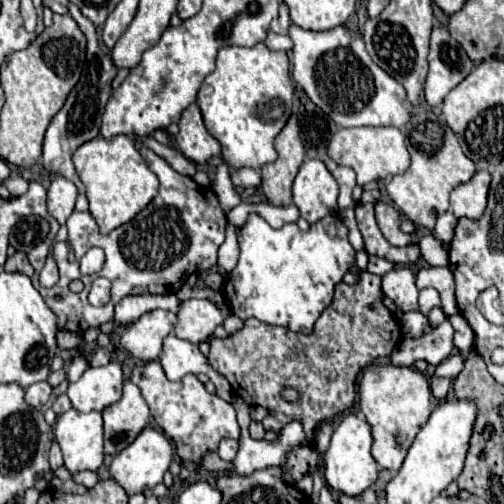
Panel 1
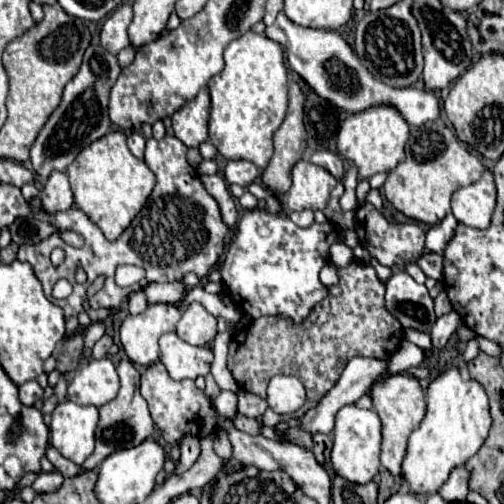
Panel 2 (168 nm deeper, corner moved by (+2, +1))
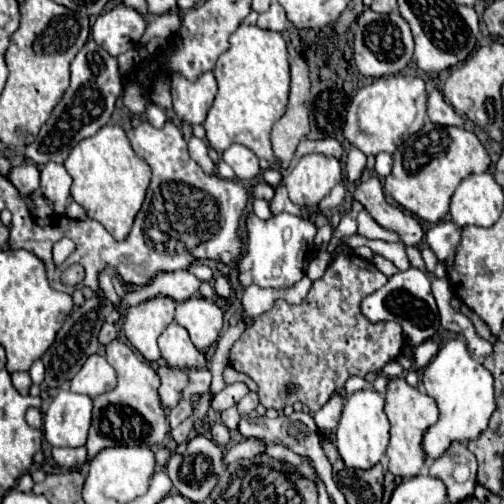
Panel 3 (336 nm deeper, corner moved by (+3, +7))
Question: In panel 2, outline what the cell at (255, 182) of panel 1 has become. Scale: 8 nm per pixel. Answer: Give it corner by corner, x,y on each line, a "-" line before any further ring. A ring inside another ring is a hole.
232,160
226,164
224,168
224,178
228,184
240,184
240,186
248,186
252,184
254,180
258,180
260,176
260,170
248,162
248,160

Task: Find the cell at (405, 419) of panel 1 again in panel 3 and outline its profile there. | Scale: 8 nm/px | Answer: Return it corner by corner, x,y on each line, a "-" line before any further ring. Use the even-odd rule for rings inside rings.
393,378
389,382
385,400
387,400
385,414
391,422
391,440
387,446
389,472
401,478
413,478
419,474
421,466
425,464
425,450
421,442
427,428
437,422
437,404
435,400
431,400
431,396
419,392
417,388
411,388
403,378

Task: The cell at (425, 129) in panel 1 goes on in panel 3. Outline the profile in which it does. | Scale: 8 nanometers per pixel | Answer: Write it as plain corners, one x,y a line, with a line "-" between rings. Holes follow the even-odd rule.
425,122
425,126
409,136
393,154
393,170
385,178
385,192
429,224
441,222
449,212
449,200
463,178
477,172
487,172
491,158
479,138
457,126
439,126

